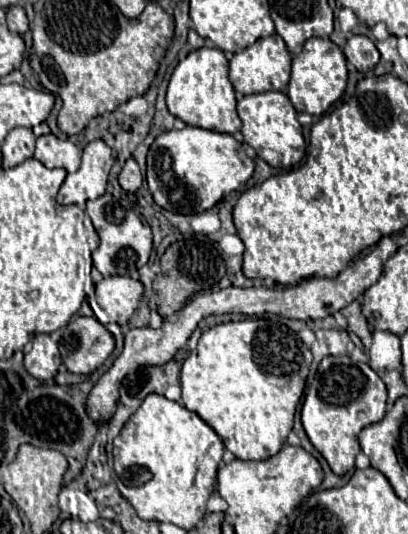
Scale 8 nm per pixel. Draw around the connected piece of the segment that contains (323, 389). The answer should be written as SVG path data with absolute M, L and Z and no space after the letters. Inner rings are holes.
M349 356L323 358L313 382L305 390L301 420L311 444L329 462L335 474L343 476L355 468L355 456L361 452L357 434L361 428L379 422L385 416L386 402L385 382L373 372L369 364L355 364Z

